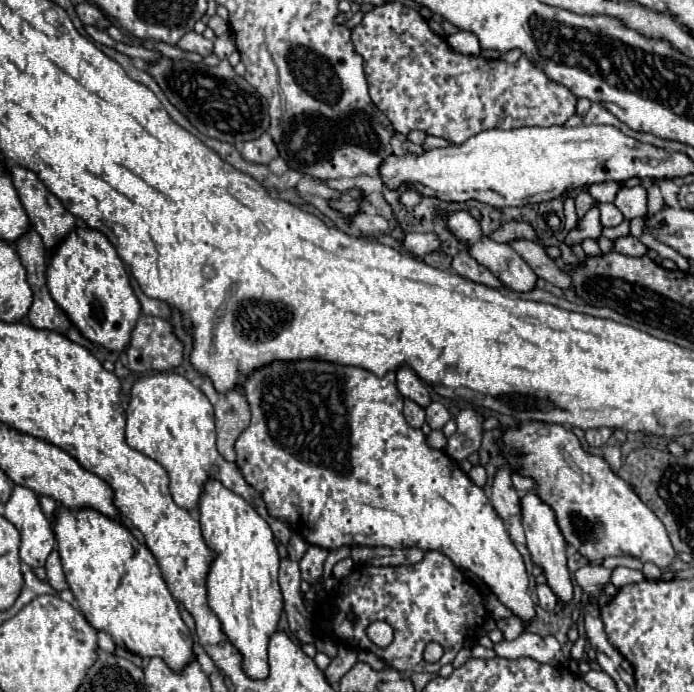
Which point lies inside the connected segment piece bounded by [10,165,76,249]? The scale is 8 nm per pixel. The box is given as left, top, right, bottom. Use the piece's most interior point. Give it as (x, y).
(46, 213)

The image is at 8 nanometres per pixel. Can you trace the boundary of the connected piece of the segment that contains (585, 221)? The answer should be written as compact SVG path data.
M592 207L580 221L578 225L568 231L566 235L566 245L576 245L576 243L582 243L584 239L594 239L598 241L602 237L602 223L600 223L600 213L596 207Z

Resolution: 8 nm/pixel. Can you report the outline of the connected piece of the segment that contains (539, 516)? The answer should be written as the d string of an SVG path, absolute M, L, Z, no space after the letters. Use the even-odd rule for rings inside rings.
M528 493L522 497L522 527L526 531L526 547L530 551L530 557L536 567L542 567L542 573L548 581L548 587L558 597L562 605L568 605L574 597L574 585L572 585L572 573L568 571L568 555L566 555L566 541L554 521L554 513L548 505L542 505L534 493Z

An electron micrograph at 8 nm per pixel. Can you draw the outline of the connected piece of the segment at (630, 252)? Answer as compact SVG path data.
M628 235L628 237L622 237L622 239L614 241L614 251L622 253L622 255L628 255L628 257L644 257L650 249L644 243L640 243L636 237Z

